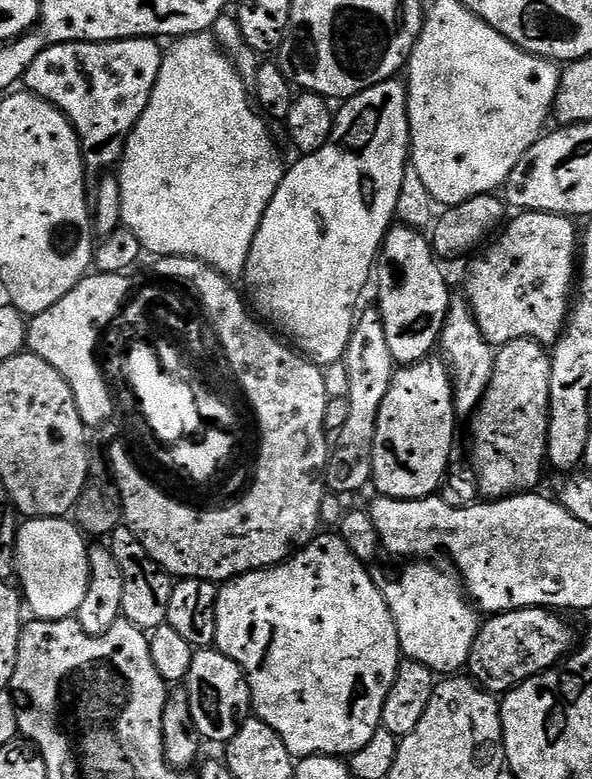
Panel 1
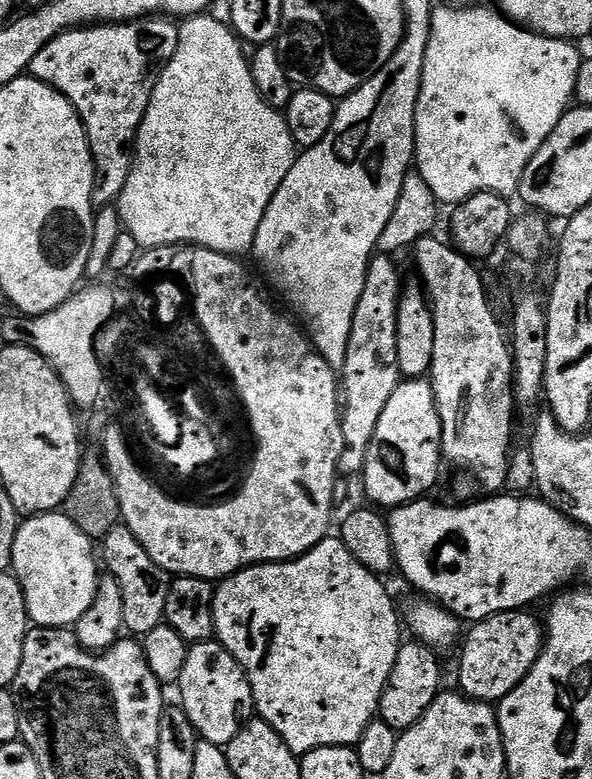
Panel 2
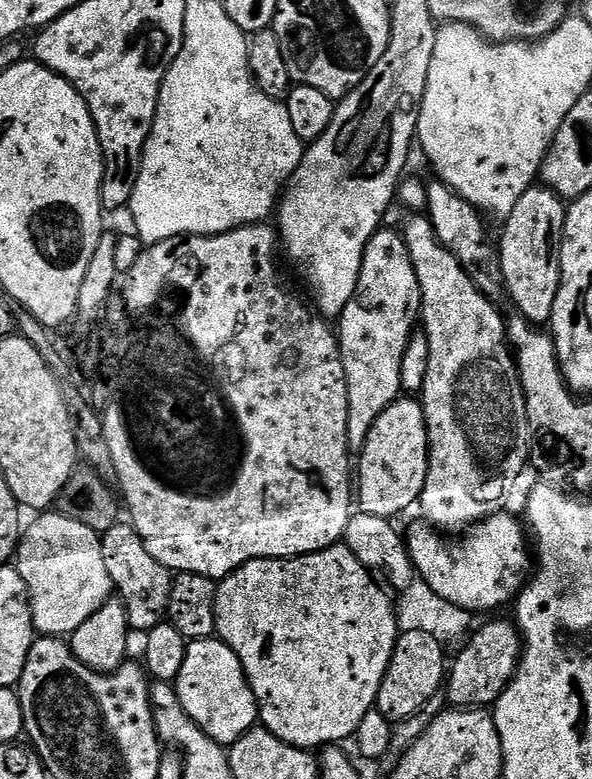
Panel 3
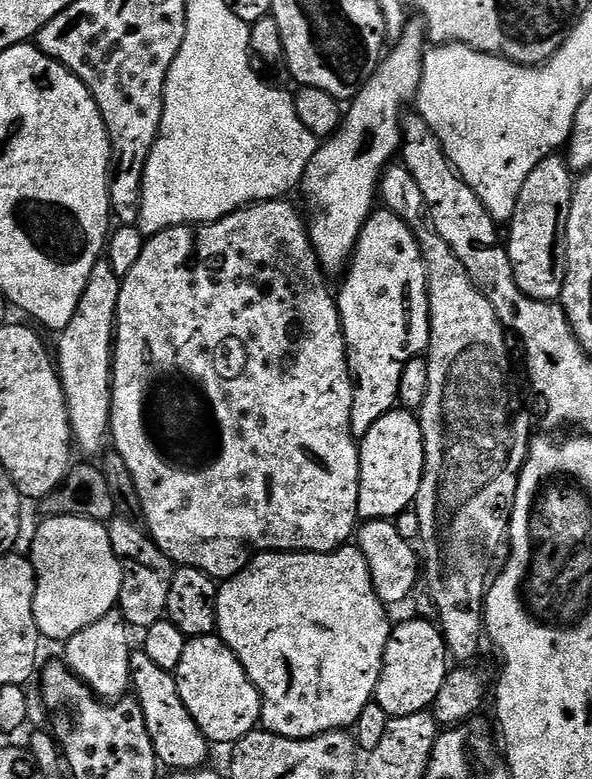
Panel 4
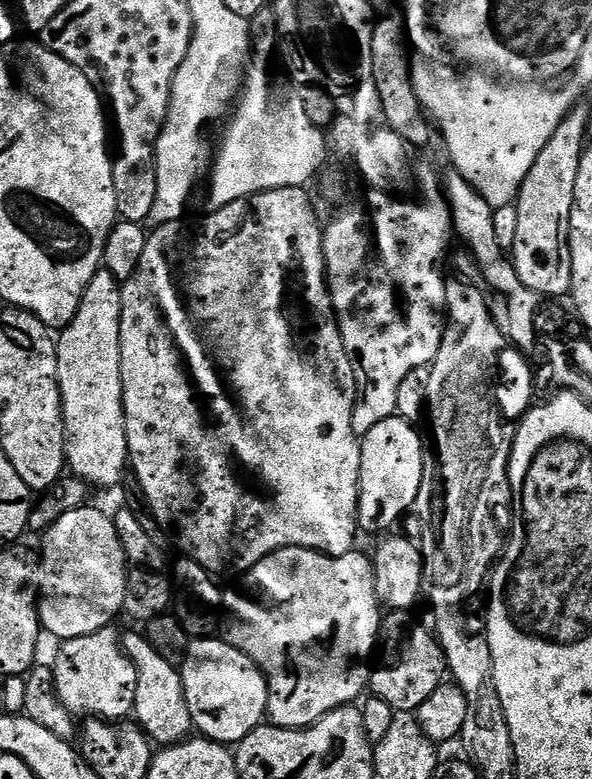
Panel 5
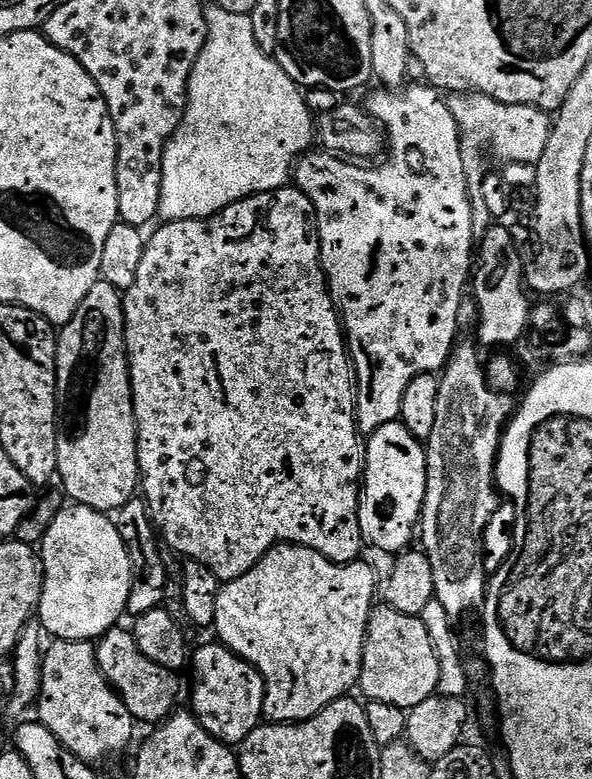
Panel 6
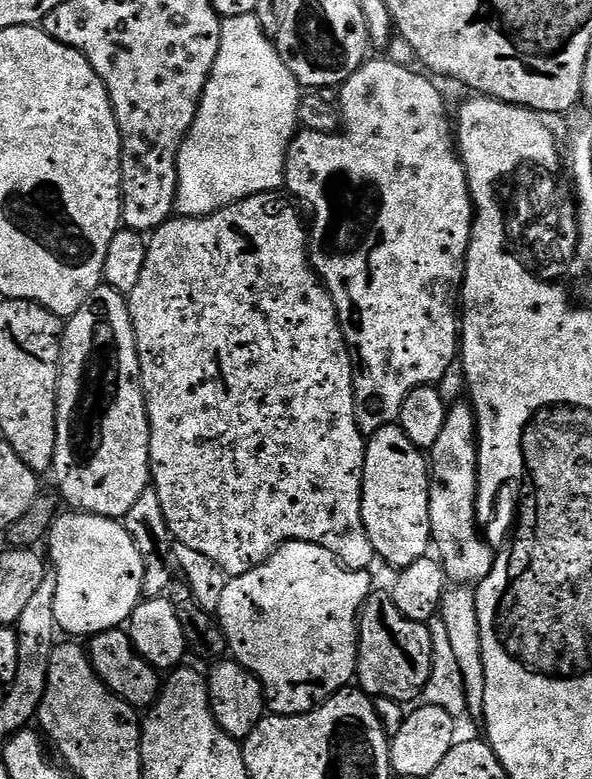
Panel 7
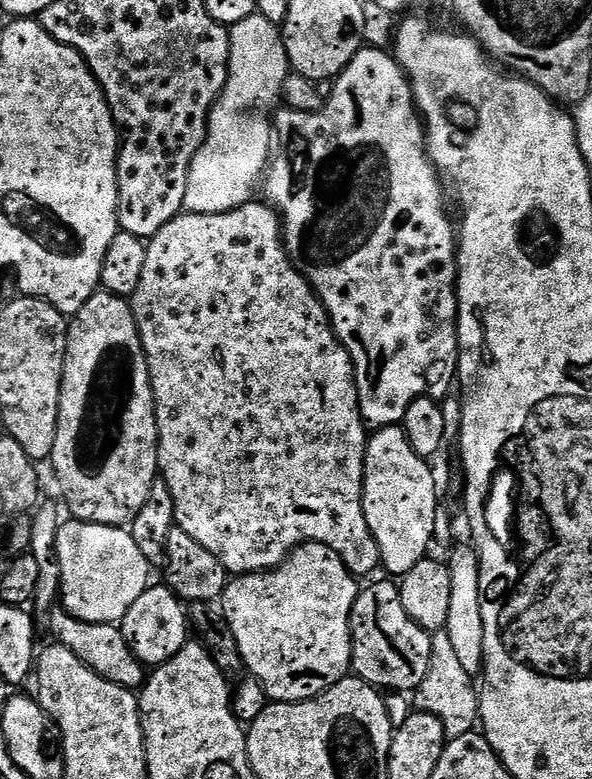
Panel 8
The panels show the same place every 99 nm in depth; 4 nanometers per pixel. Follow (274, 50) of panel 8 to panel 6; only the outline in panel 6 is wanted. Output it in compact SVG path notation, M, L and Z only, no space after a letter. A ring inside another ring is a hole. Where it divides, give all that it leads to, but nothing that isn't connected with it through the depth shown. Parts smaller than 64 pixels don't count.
M212 6L206 12L208 18L208 41L198 54L198 62L194 62L194 70L188 79L188 105L186 114L178 126L178 130L168 140L168 145L162 158L162 198L160 199L161 221L170 220L204 220L222 211L226 206L238 202L247 196L259 192L273 192L285 187L293 179L294 169L301 156L309 151L314 144L314 113L308 108L305 93L299 84L282 70L282 66L269 53L258 46L258 38L254 38L254 26L250 26L250 18L242 14L229 14L226 10Z

